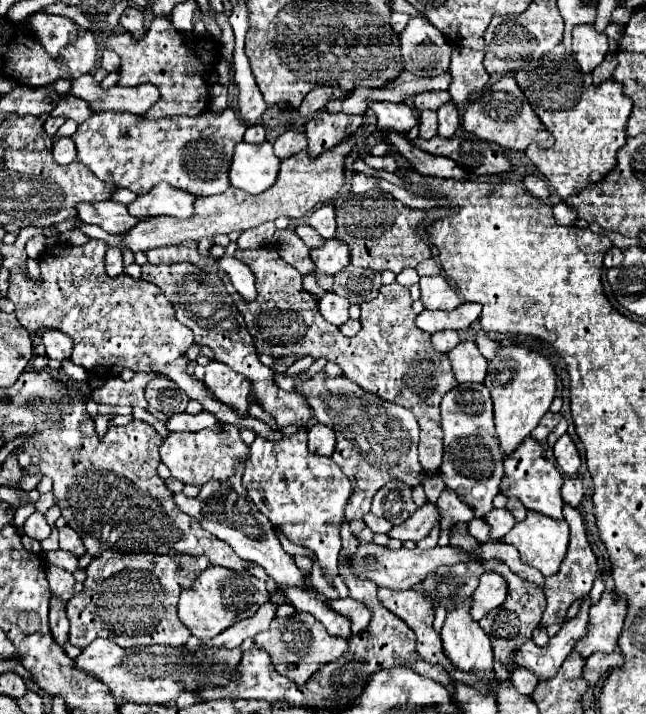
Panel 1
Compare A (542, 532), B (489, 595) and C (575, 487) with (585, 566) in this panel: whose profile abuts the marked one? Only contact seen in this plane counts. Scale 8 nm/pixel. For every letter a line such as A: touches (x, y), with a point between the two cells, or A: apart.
A: touches (566, 550)
B: apart
C: touches (571, 505)

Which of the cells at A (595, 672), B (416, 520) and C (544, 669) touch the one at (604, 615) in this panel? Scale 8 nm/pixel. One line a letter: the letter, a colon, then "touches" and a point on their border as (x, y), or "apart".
A: touches (601, 652)
B: apart
C: touches (585, 631)

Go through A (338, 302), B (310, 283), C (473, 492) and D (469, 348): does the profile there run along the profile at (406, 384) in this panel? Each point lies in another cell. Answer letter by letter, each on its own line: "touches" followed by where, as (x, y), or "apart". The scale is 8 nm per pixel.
A: touches (323, 317)
B: touches (307, 290)
C: touches (440, 425)
D: touches (451, 369)

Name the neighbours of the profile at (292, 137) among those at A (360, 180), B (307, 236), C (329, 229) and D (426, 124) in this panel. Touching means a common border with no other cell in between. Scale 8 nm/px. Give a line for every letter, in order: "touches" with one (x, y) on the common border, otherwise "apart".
A: apart
B: apart
C: apart
D: apart

